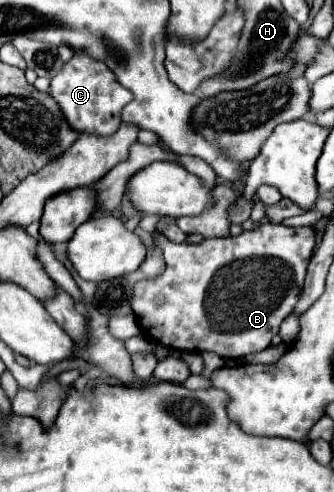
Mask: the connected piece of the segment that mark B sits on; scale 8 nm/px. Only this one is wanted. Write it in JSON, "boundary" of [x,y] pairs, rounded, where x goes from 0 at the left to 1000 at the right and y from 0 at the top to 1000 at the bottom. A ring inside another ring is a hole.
{"boundary":[[[787,455],[769,467],[751,472],[728,472],[716,480],[680,480],[680,484],[620,484],[602,496],[524,496],[506,484],[494,484],[488,476],[470,480],[470,496],[488,504],[488,520],[500,533],[500,545],[482,561],[458,565],[458,569],[422,569],[398,581],[398,606],[392,606],[392,626],[422,659],[422,667],[470,695],[482,695],[500,707],[518,711],[542,711],[542,715],[644,715],[662,728],[734,728],[740,720],[757,715],[781,715],[811,699],[811,687],[835,675],[835,663],[847,654],[847,646],[859,646],[877,634],[877,622],[895,610],[901,585],[907,585],[907,516],[913,516],[913,557],[919,557],[919,541],[925,541],[925,524],[937,516],[943,504],[943,472],[931,463],[871,463],[871,459],[847,459],[847,455]]]}

